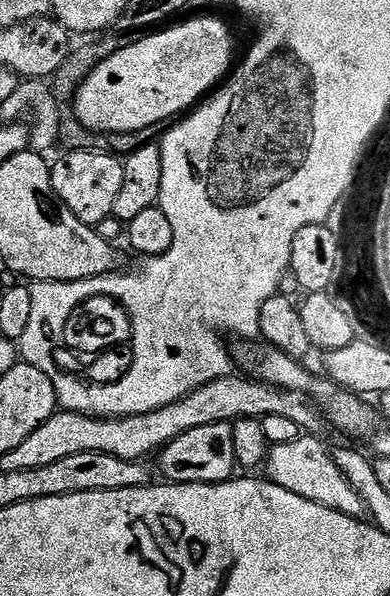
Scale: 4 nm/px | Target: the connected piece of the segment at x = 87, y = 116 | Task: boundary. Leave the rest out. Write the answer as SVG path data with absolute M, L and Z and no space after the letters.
M198 16L195 20L177 24L143 35L136 45L120 50L106 61L100 62L88 74L86 80L80 84L73 101L75 116L84 127L97 134L111 132L114 136L126 136L129 132L142 132L153 124L165 125L189 113L203 97L213 93L225 81L236 60L234 36L230 33L229 26L214 16Z

